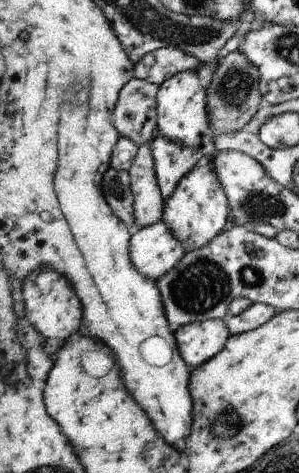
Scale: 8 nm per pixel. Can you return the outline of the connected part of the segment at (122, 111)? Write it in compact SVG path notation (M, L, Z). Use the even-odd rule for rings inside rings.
M139 77L127 84L121 93L114 116L115 126L123 137L129 137L139 146L149 144L155 138L159 124L159 84Z

